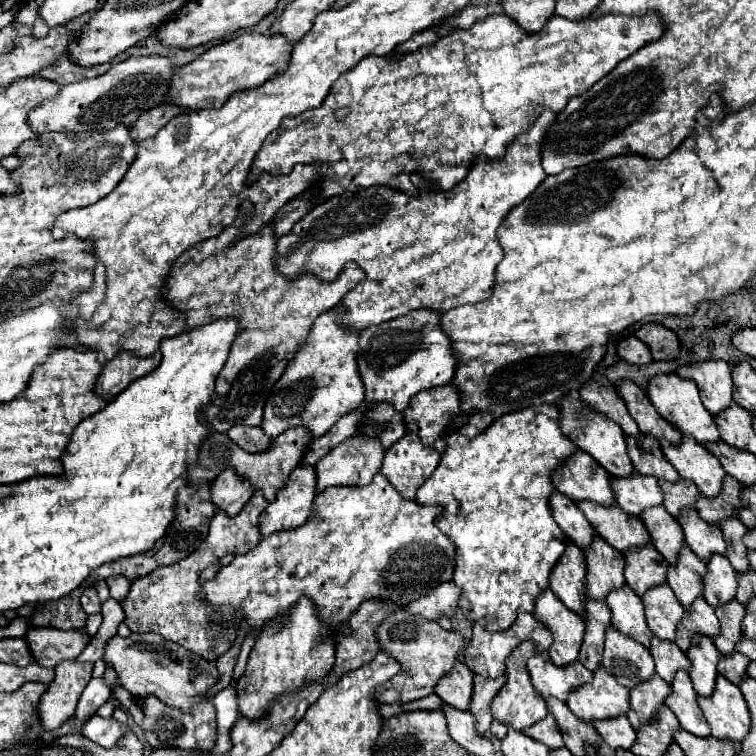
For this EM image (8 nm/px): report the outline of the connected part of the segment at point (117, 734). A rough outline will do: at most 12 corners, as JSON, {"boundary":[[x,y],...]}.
{"boundary":[[92,716],[82,734],[112,748],[128,726],[116,718]]}

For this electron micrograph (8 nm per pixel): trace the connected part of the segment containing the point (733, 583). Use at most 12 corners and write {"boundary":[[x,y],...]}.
{"boundary":[[726,556],[708,562],[704,600],[712,608],[734,600],[738,574]]}

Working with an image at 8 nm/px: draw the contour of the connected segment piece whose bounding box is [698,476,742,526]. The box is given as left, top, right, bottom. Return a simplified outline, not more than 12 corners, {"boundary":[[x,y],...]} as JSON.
{"boundary":[[726,476],[720,496],[700,494],[700,518],[716,526],[742,508],[740,482]]}

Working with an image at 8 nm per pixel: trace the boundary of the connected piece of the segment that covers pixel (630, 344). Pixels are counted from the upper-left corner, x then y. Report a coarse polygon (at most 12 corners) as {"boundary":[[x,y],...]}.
{"boundary":[[628,336],[618,354],[630,364],[650,364],[652,354],[642,340]]}

